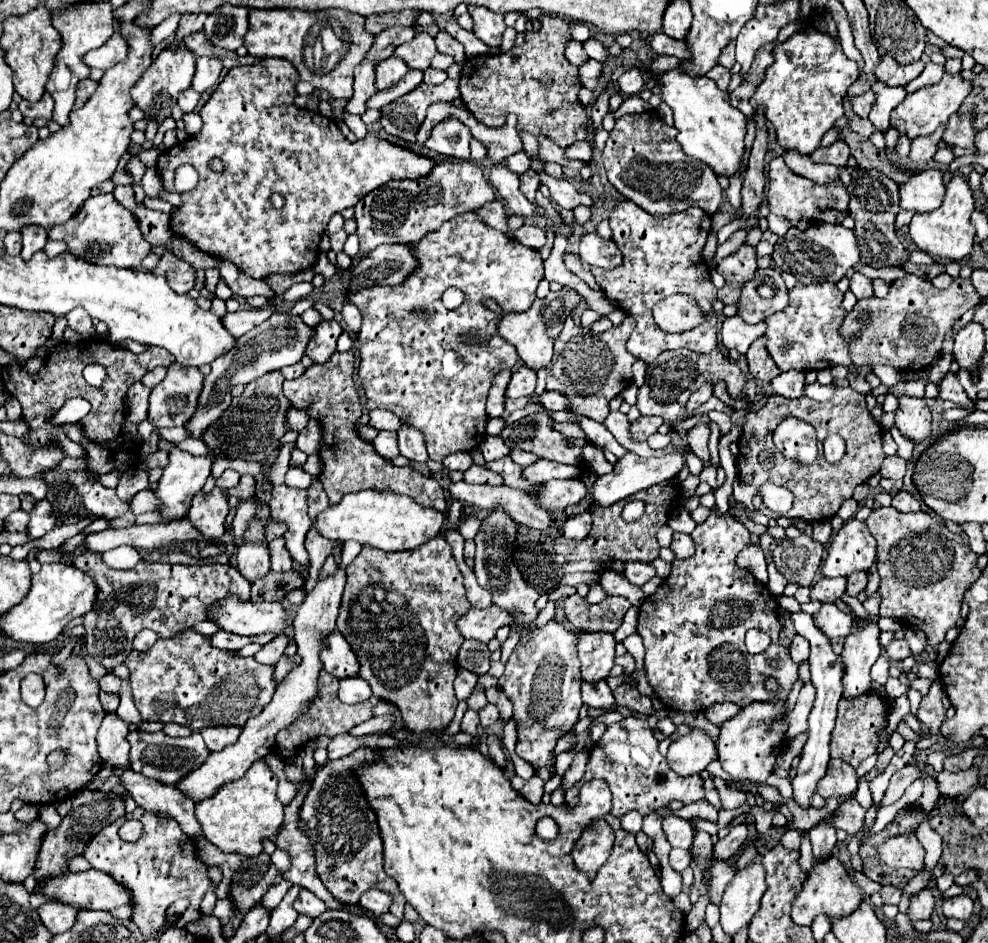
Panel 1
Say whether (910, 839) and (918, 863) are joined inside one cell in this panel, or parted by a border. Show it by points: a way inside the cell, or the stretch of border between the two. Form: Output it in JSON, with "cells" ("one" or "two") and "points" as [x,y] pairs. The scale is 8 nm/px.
{"cells":"one","points":[[913,851]]}

